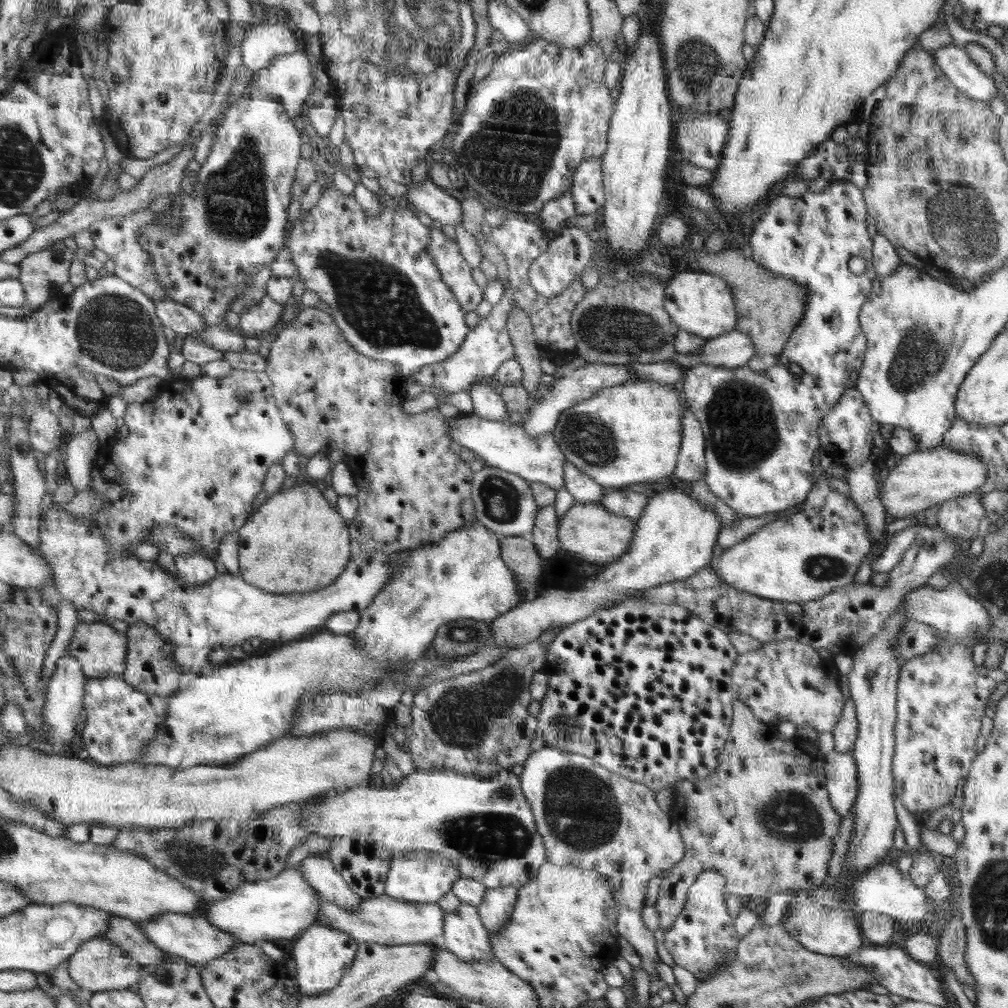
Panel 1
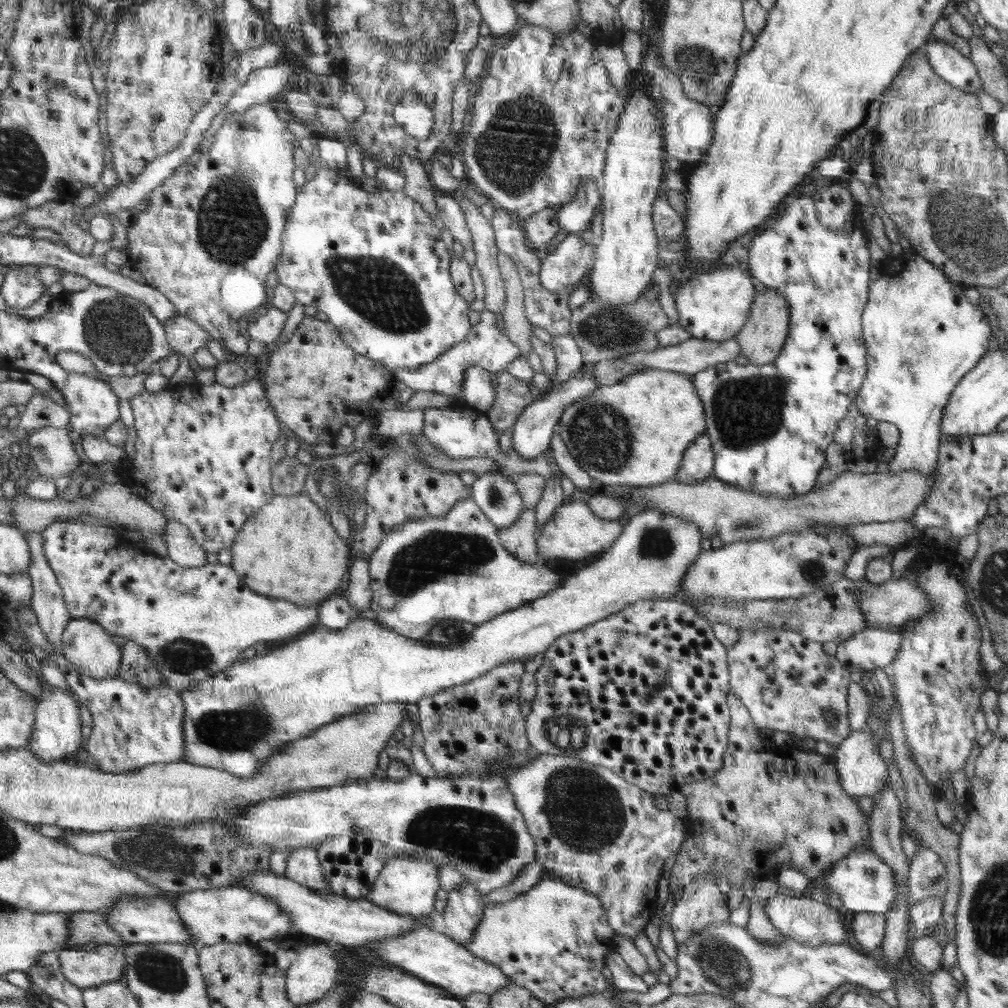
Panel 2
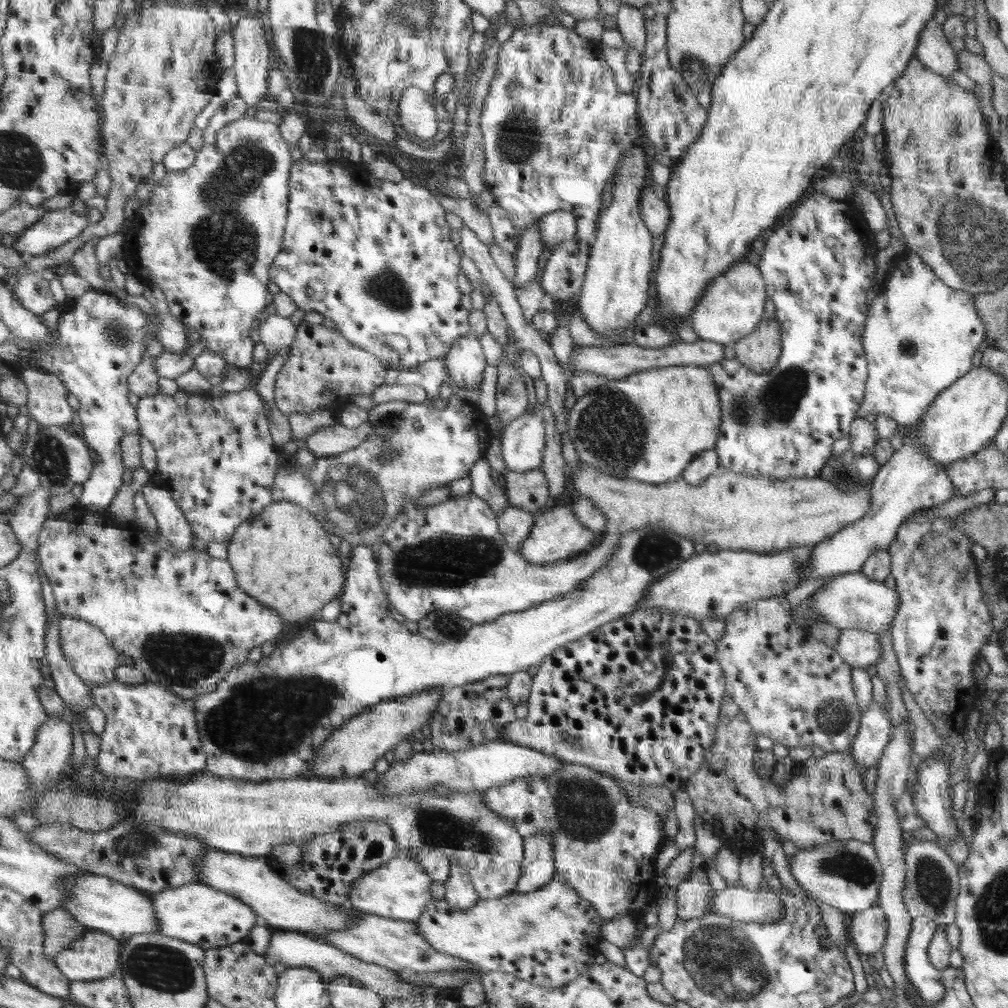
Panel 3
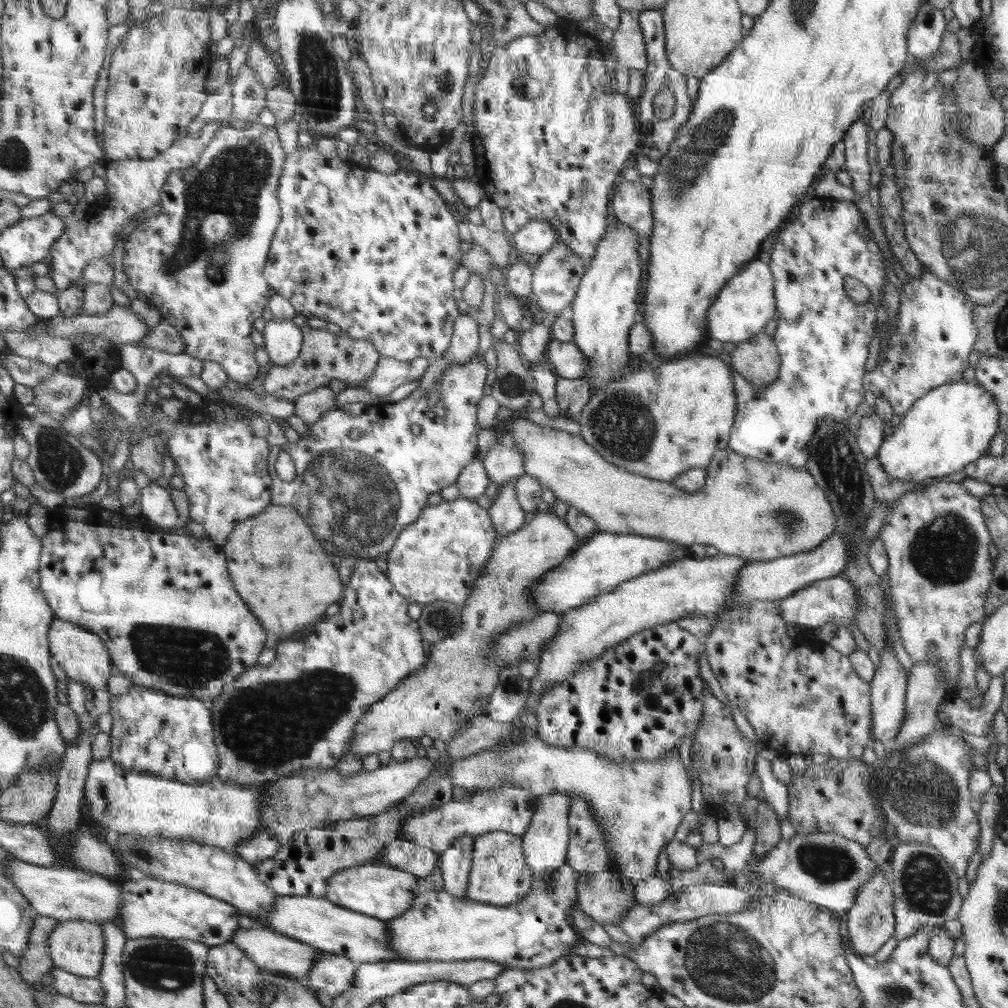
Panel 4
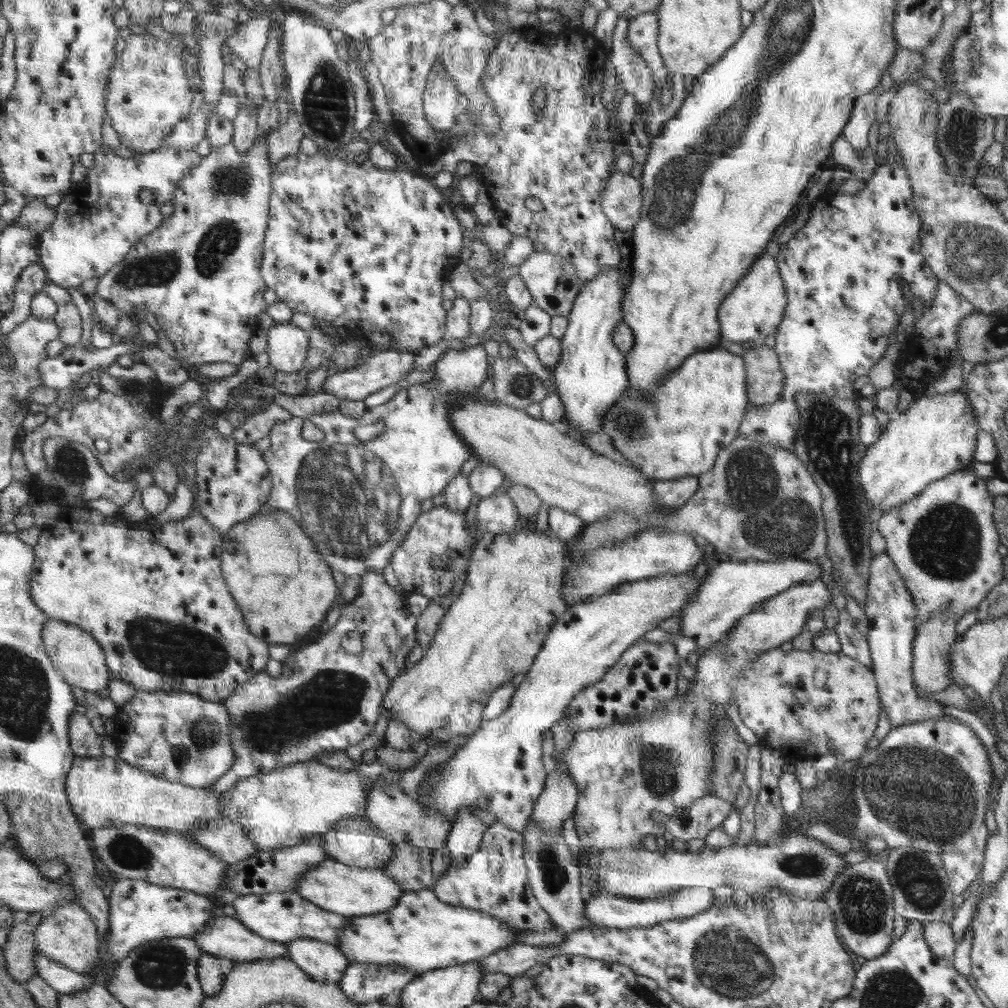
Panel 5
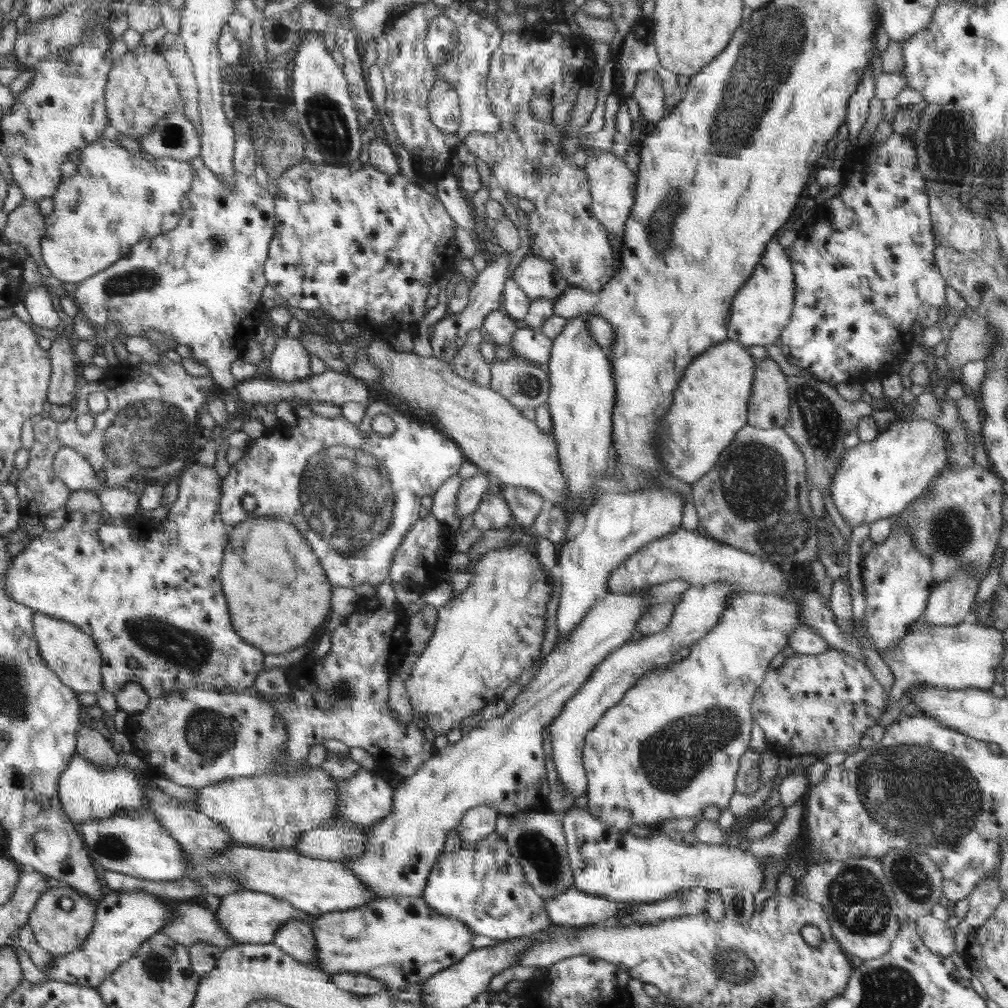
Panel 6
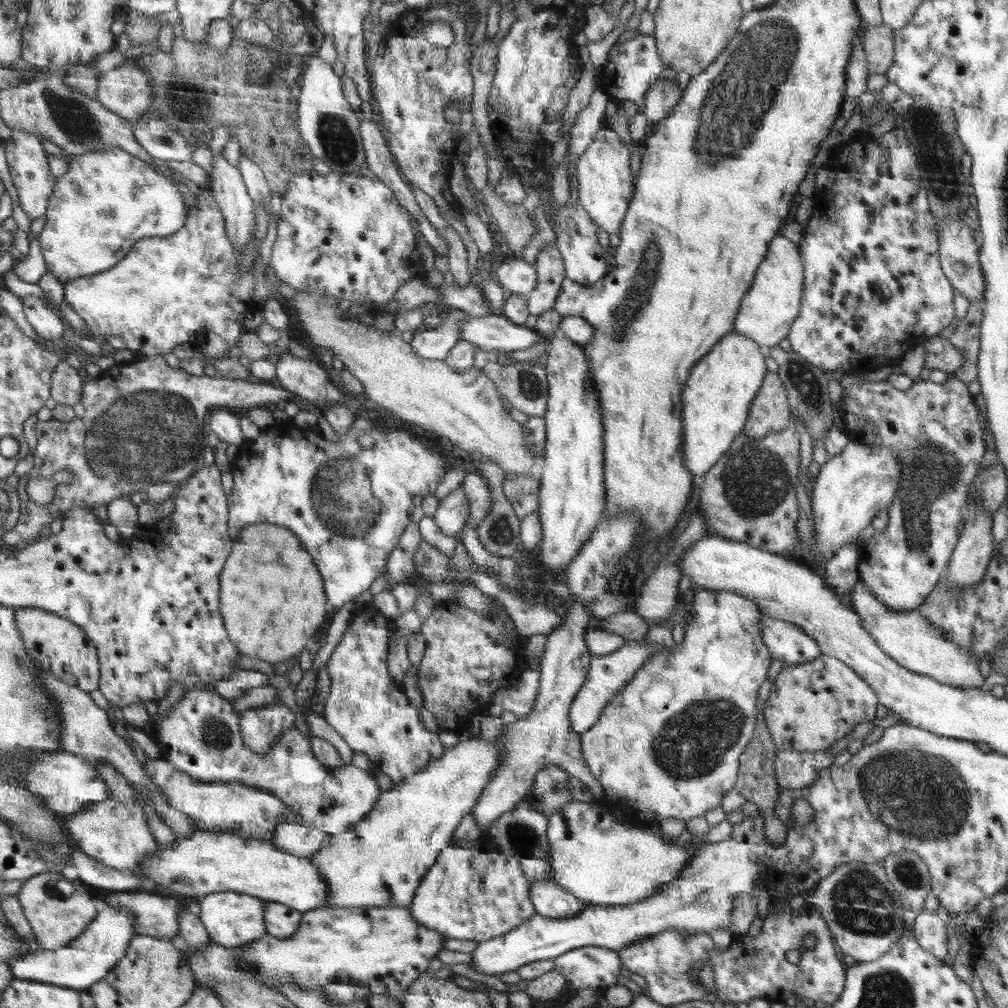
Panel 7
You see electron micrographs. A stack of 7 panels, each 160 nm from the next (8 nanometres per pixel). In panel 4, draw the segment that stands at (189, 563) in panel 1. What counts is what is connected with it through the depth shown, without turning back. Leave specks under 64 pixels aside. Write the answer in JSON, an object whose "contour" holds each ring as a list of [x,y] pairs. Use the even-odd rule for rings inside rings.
{"contour":[[[149,481],[142,487],[139,495],[141,513],[146,518],[164,529],[175,529],[182,525],[167,489]]]}

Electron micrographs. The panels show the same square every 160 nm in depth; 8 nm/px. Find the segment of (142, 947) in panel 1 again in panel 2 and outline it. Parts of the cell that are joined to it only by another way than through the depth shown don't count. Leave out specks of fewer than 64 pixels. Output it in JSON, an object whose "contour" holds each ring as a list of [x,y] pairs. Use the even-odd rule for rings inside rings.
{"contour":[[[100,911],[76,912],[71,914],[70,940],[67,948],[89,943],[130,945],[127,939],[118,933],[112,926],[107,925],[108,916]]]}

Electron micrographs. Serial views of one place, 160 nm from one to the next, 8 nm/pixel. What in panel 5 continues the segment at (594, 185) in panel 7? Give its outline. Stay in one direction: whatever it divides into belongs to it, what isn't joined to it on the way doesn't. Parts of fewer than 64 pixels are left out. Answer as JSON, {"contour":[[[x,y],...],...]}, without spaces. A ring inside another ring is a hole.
{"contour":[[[617,171],[602,197],[603,211],[620,231],[633,230],[643,220],[640,182],[630,174]]]}

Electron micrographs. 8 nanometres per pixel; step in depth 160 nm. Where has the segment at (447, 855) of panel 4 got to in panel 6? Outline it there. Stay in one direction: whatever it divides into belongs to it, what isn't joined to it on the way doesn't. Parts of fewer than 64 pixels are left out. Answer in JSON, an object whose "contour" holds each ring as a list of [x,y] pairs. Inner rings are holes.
{"contour":[[[480,805],[467,810],[455,829],[463,840],[462,849],[474,849],[478,842],[495,831],[497,821],[495,808]]]}

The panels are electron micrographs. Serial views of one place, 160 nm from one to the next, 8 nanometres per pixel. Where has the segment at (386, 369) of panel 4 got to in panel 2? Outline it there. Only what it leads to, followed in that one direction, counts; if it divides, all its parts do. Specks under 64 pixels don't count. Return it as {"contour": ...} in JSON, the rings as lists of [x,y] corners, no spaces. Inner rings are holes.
{"contour":[[[484,309],[478,324],[471,325],[471,332],[468,333],[466,341],[454,345],[436,361],[420,365],[418,369],[399,369],[397,376],[400,382],[408,385],[414,391],[426,390],[438,394],[459,395],[462,393],[466,370],[470,366],[481,366],[484,370],[497,376],[507,370],[507,366],[517,359],[517,355],[516,346],[506,335],[500,333],[495,315]]]}

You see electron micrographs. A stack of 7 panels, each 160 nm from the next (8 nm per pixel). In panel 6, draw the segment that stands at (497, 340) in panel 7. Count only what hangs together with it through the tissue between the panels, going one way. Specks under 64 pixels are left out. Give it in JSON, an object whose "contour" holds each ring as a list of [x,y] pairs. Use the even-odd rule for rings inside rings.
{"contour":[[[522,326],[512,334],[509,346],[517,357],[545,367],[551,358],[553,339],[539,329]]]}

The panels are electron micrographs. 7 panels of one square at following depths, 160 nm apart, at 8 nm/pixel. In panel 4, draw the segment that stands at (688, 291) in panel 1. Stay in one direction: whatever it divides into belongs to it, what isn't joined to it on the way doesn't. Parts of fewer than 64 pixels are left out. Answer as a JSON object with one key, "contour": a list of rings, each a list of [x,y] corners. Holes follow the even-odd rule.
{"contour":[[[756,259],[749,262],[724,286],[718,300],[707,313],[707,336],[714,340],[740,343],[765,330],[766,324],[777,314],[774,299],[774,277],[769,264]]]}

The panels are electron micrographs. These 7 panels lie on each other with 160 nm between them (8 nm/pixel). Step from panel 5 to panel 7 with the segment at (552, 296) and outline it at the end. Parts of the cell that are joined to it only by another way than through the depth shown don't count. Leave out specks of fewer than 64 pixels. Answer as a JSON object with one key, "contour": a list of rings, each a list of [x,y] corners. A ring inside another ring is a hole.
{"contour":[[[509,255],[496,270],[498,283],[507,294],[529,294],[536,288],[538,277],[536,267],[518,255]]]}

